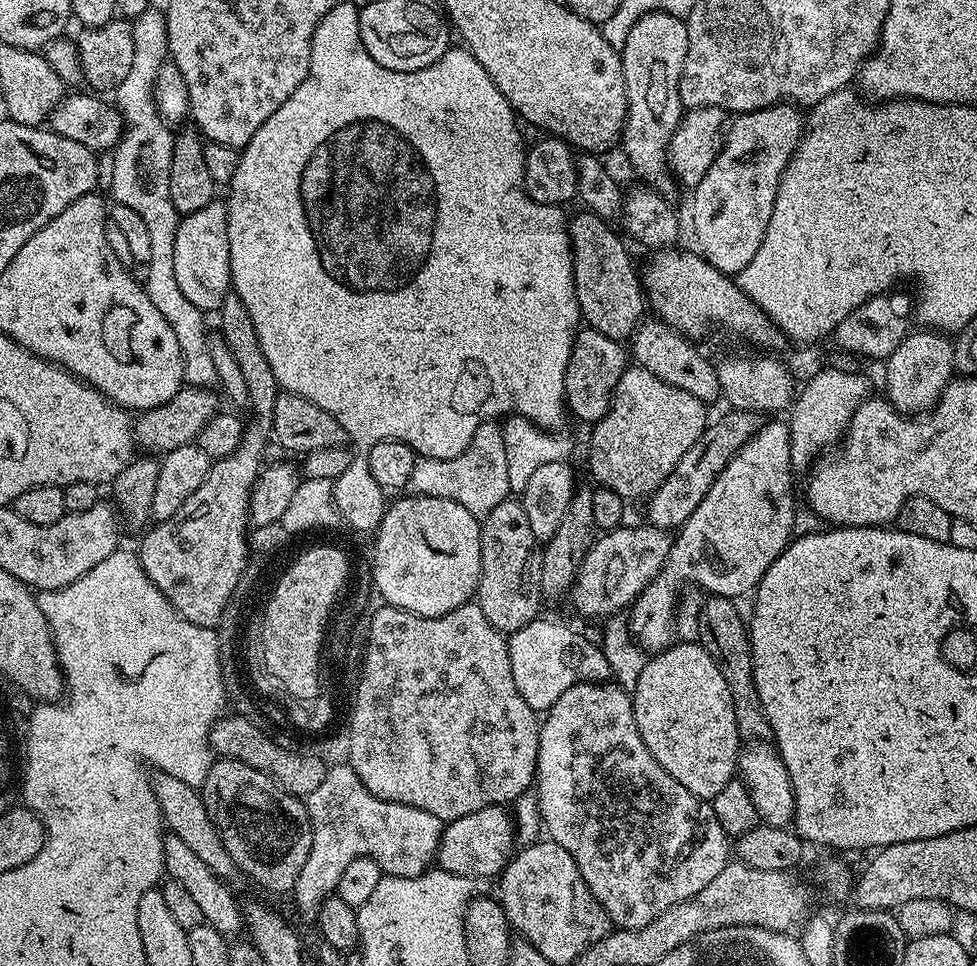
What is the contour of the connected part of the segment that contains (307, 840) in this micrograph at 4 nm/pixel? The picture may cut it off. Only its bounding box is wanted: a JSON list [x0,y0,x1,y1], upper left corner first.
[202,758,312,893]

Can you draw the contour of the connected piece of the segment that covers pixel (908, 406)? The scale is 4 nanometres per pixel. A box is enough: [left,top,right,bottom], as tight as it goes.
[883,330,953,414]

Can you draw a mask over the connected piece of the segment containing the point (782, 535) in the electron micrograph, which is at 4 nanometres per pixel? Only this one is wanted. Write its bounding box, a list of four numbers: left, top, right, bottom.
[630,423,794,653]

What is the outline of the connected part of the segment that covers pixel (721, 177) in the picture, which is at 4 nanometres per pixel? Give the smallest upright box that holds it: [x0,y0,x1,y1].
[691,102,806,274]

